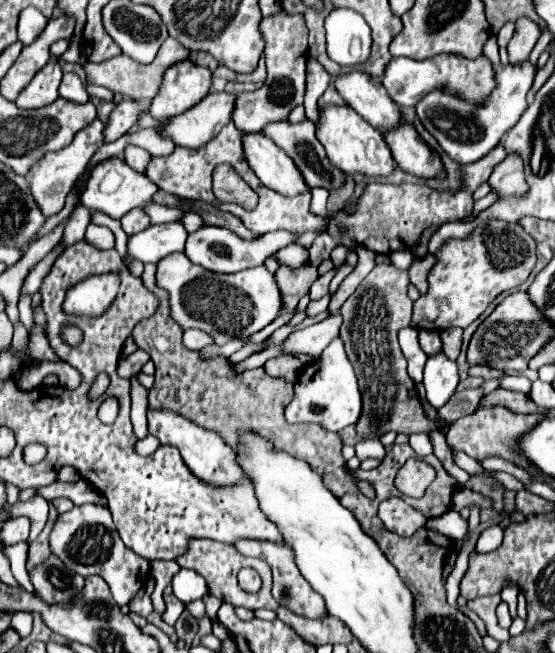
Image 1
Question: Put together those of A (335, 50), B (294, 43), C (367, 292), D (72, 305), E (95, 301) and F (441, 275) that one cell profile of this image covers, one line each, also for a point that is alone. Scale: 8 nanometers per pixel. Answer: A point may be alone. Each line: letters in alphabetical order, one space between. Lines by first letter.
A
B
C
D E
F

